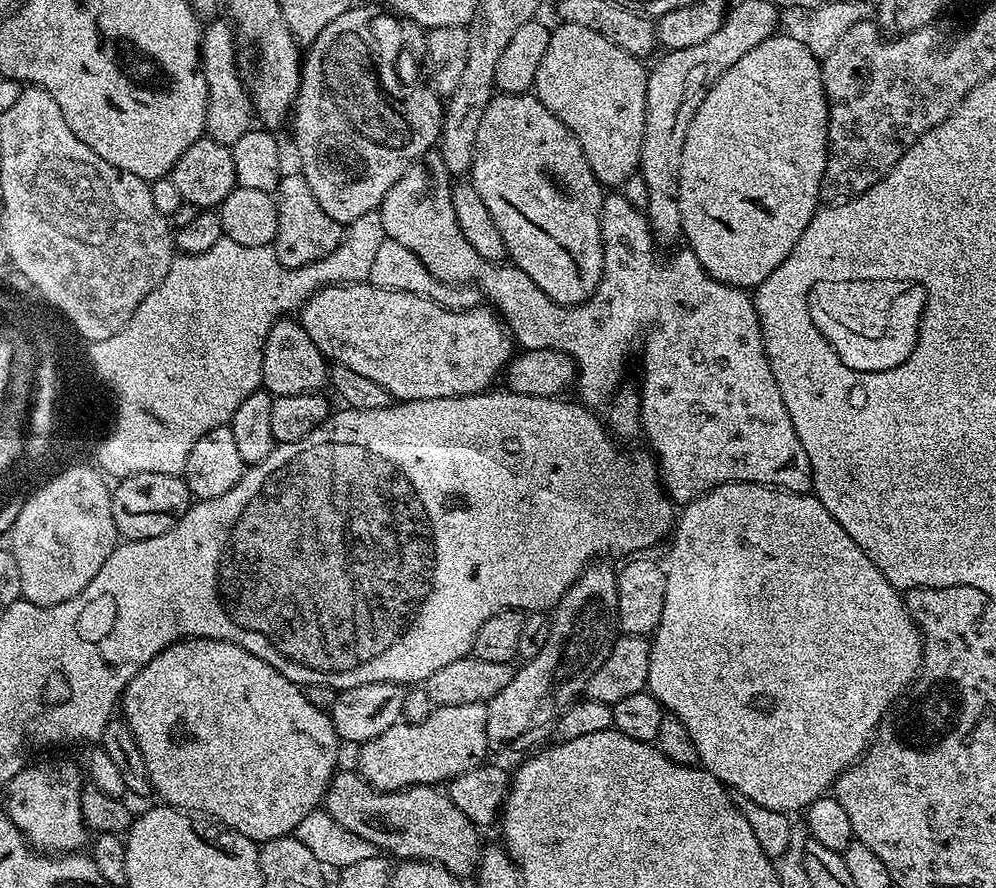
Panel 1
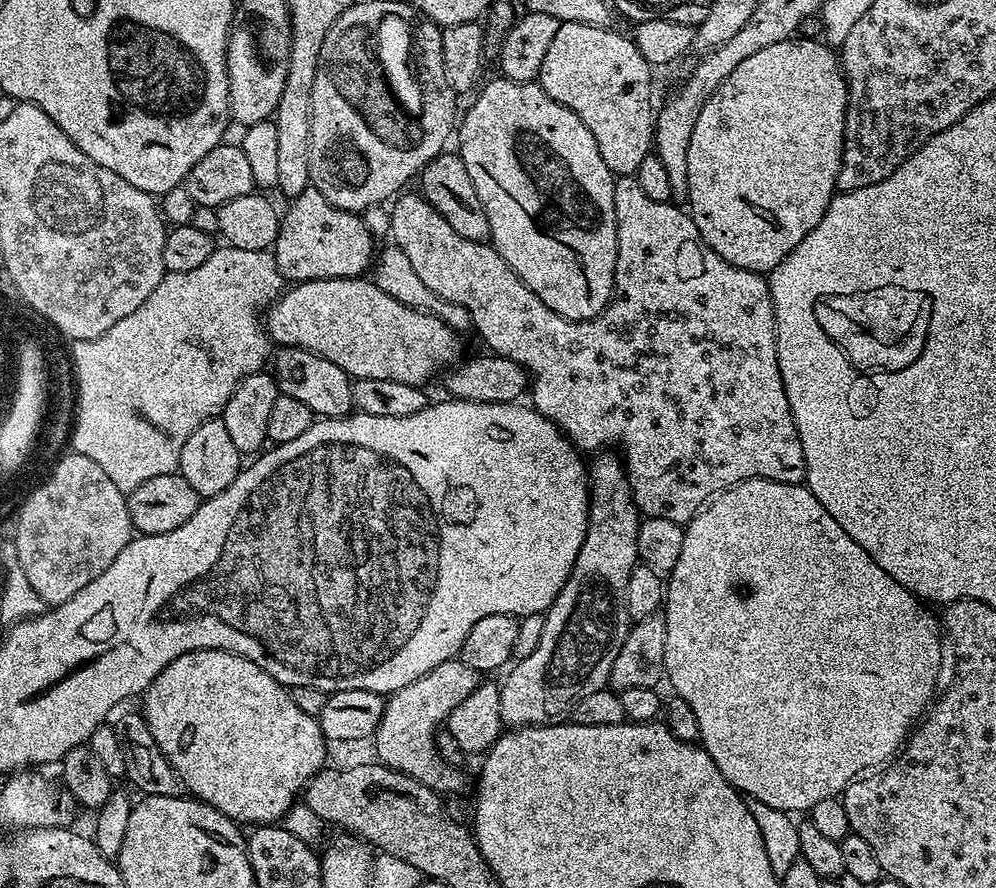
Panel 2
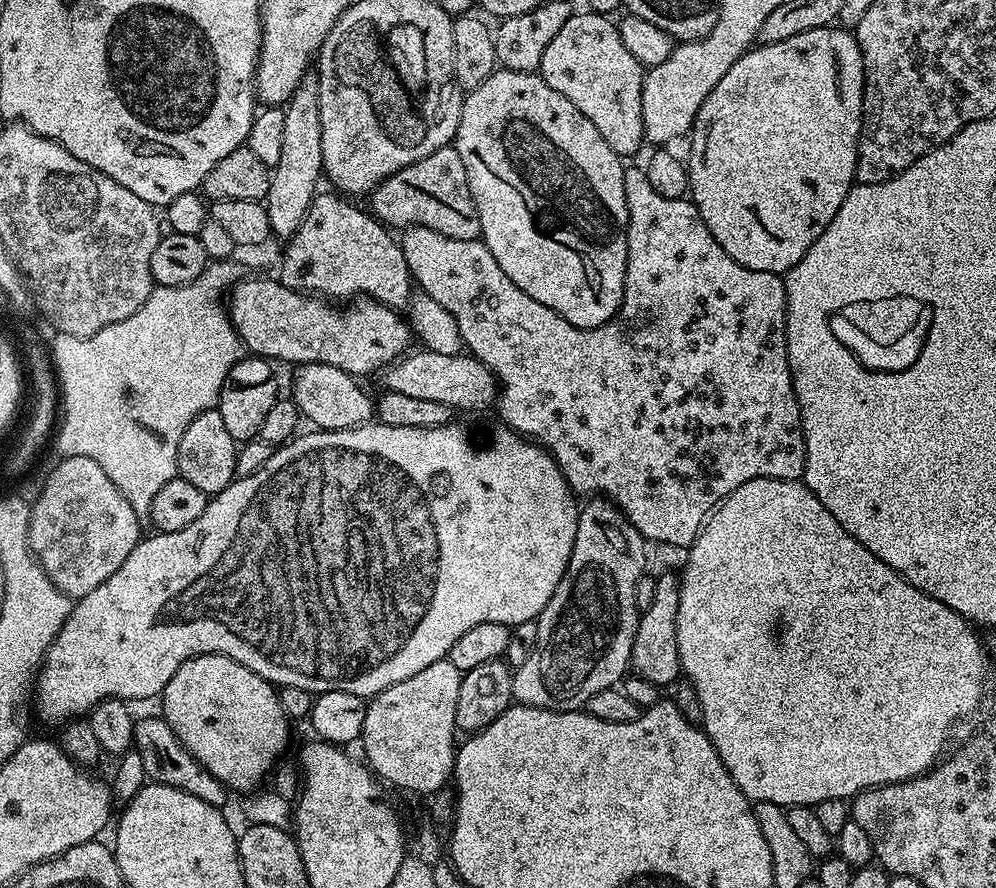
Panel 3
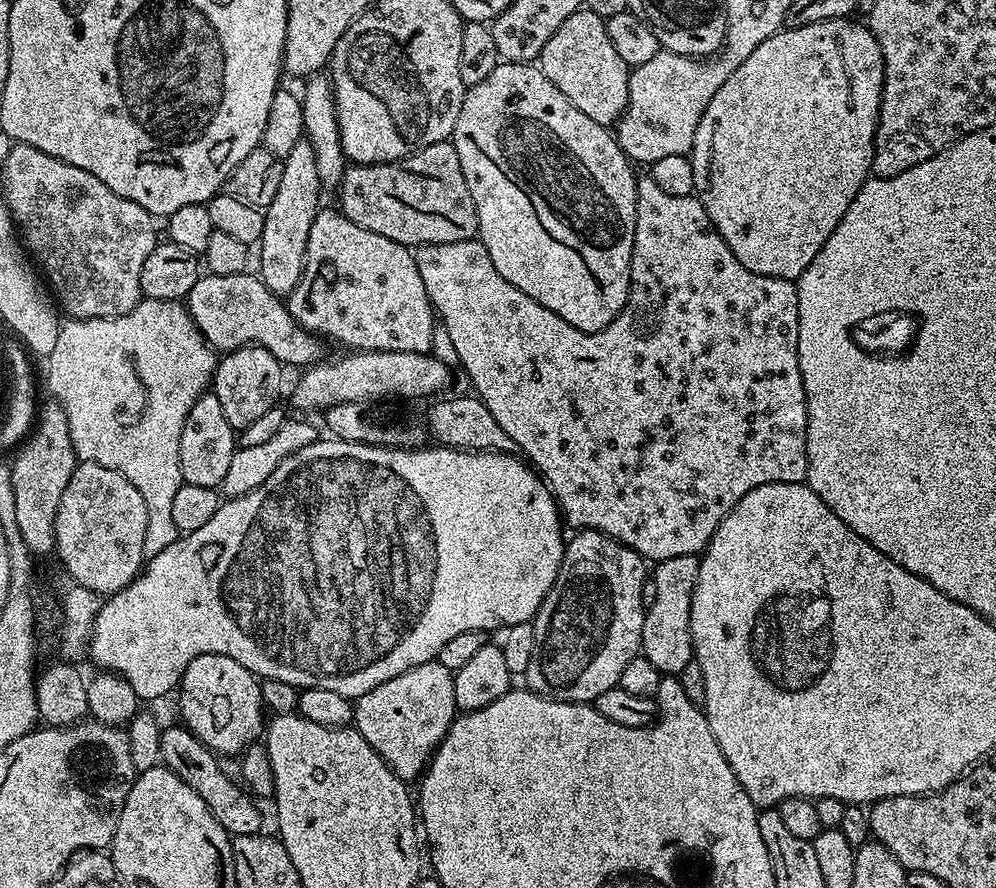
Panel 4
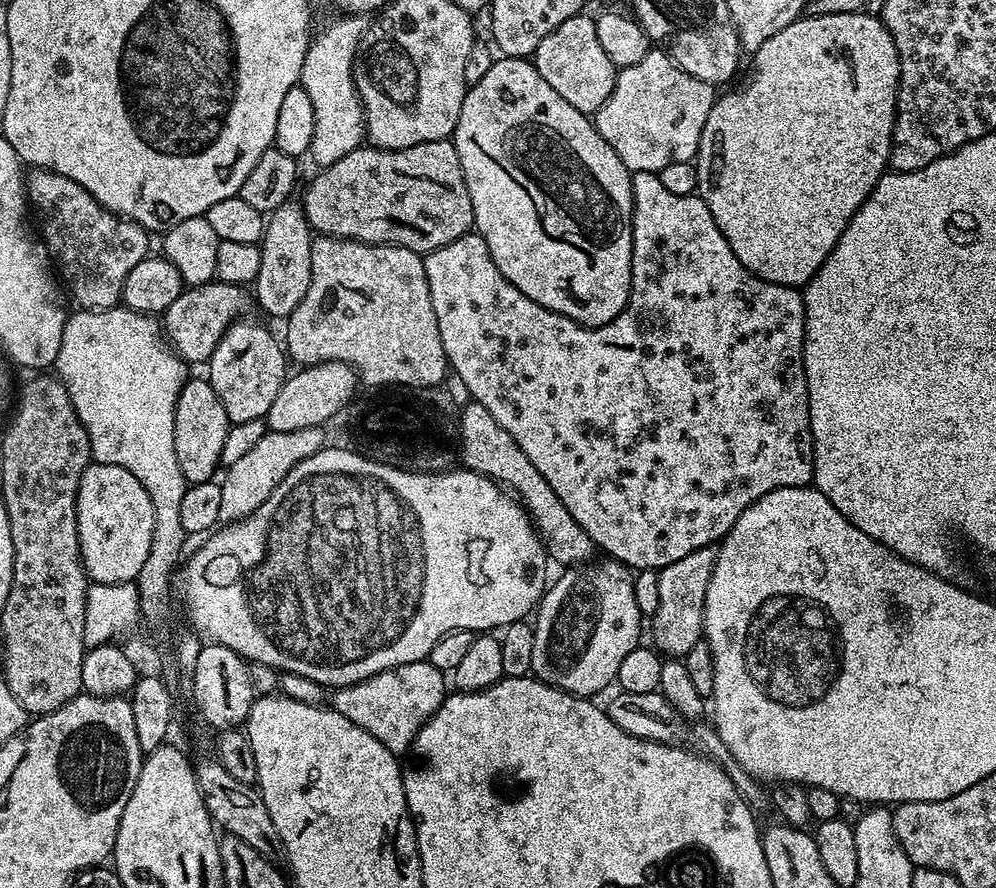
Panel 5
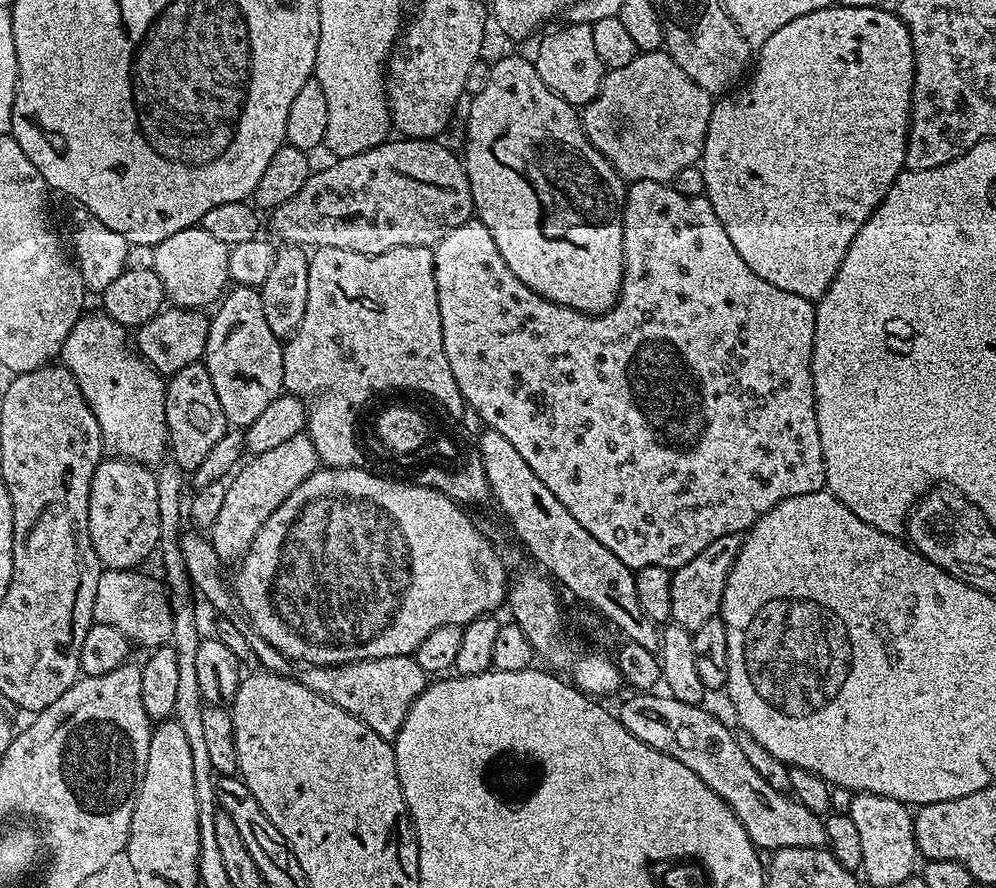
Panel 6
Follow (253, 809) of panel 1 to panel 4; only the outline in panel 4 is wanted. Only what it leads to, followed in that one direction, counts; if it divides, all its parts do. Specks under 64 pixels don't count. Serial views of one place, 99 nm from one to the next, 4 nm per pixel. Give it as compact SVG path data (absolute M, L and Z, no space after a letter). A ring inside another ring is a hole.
M202 654L194 658L180 676L178 689L181 694L179 719L183 727L193 732L213 752L235 757L261 735L266 709L260 680L246 670L246 666L238 666L234 658L222 654Z

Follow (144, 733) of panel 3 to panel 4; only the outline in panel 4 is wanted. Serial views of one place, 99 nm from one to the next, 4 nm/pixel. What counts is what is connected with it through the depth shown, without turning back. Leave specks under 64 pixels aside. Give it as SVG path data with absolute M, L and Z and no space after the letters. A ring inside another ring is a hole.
M183 726L165 727L161 731L160 738L160 758L163 767L178 774L178 778L182 778L182 782L186 782L186 786L190 786L194 790L194 794L198 794L198 798L202 798L202 802L206 802L210 814L214 814L214 818L218 818L220 825L229 834L241 836L242 834L254 834L263 829L264 820L260 817L258 806L260 804L247 787L226 778L217 760L217 753L213 752L211 748L207 748L193 732L189 732Z

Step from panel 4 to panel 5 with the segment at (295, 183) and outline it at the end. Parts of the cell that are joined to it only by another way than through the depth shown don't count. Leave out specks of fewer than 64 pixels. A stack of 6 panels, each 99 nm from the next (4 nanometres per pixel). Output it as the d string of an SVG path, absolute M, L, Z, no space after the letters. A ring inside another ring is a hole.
M295 199L287 200L278 210L267 217L264 226L264 238L260 241L262 266L258 269L258 278L254 285L254 300L268 316L287 318L306 298L306 290L312 281L310 274L310 254L314 233L308 224L303 203Z

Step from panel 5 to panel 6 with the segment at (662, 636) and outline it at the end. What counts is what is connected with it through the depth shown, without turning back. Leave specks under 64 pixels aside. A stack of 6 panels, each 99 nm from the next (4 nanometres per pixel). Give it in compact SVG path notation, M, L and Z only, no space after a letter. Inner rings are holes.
M726 534L710 542L702 554L694 554L690 562L672 572L670 582L671 623L682 626L687 632L694 633L698 626L710 622L710 618L719 616L722 594L726 590L726 578L740 553L741 537L737 534Z

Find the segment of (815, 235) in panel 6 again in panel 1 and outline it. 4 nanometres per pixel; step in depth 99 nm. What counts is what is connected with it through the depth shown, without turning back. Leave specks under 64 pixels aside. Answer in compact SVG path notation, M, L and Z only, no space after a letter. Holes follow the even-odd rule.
M777 34L766 42L754 46L750 54L742 54L726 74L702 98L702 106L694 114L690 122L690 130L686 130L686 142L682 146L682 166L680 167L680 189L678 190L678 210L682 210L682 236L687 247L692 249L702 267L718 282L729 284L735 288L755 290L794 250L802 238L802 230L810 226L810 218L821 207L820 187L822 174L826 170L828 157L828 99L822 86L821 61L808 49L803 39L795 40L792 36Z

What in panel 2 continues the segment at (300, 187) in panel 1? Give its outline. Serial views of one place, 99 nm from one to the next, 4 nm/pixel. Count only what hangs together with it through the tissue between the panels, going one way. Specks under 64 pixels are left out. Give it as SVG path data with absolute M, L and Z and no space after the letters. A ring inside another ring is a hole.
M309 187L302 190L302 194L291 197L287 201L288 209L283 209L280 217L280 229L278 238L274 245L274 255L276 265L285 281L303 282L305 280L333 280L334 278L360 278L365 275L364 272L373 267L374 248L372 252L372 243L374 237L367 223L357 213L347 212L322 198L318 189Z

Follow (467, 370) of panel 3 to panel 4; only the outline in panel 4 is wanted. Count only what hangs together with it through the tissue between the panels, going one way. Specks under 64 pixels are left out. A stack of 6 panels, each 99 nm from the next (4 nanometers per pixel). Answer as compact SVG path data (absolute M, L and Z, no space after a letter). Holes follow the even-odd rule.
M349 351L341 360L329 359L327 362L314 364L303 369L300 381L292 392L292 404L304 412L316 412L333 408L335 404L364 404L368 400L380 400L383 396L401 396L404 400L420 400L423 396L436 398L448 384L450 366L446 362L438 362L427 352L362 352Z

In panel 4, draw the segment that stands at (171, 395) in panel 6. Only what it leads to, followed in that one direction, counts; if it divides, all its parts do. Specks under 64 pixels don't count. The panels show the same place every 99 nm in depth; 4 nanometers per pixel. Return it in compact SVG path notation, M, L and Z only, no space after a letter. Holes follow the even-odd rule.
M205 392L198 398L198 402L194 402L194 406L190 406L190 414L186 414L182 438L178 442L178 462L184 483L219 489L229 472L230 460L234 458L237 447L238 436L230 422L226 422L222 402L218 402L215 392Z

